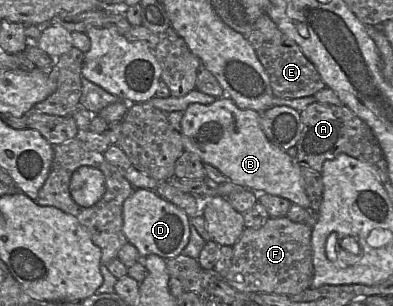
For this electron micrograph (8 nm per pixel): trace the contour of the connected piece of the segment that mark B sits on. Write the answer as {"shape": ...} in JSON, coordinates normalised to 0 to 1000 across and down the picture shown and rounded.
{"shape":[[[552,320],[532,343],[483,340],[466,369],[458,428],[468,487],[499,503],[517,533],[552,549],[588,595],[651,631],[733,650],[789,680],[766,546],[728,493],[692,471],[662,412],[662,369],[606,350],[585,320]]]}

